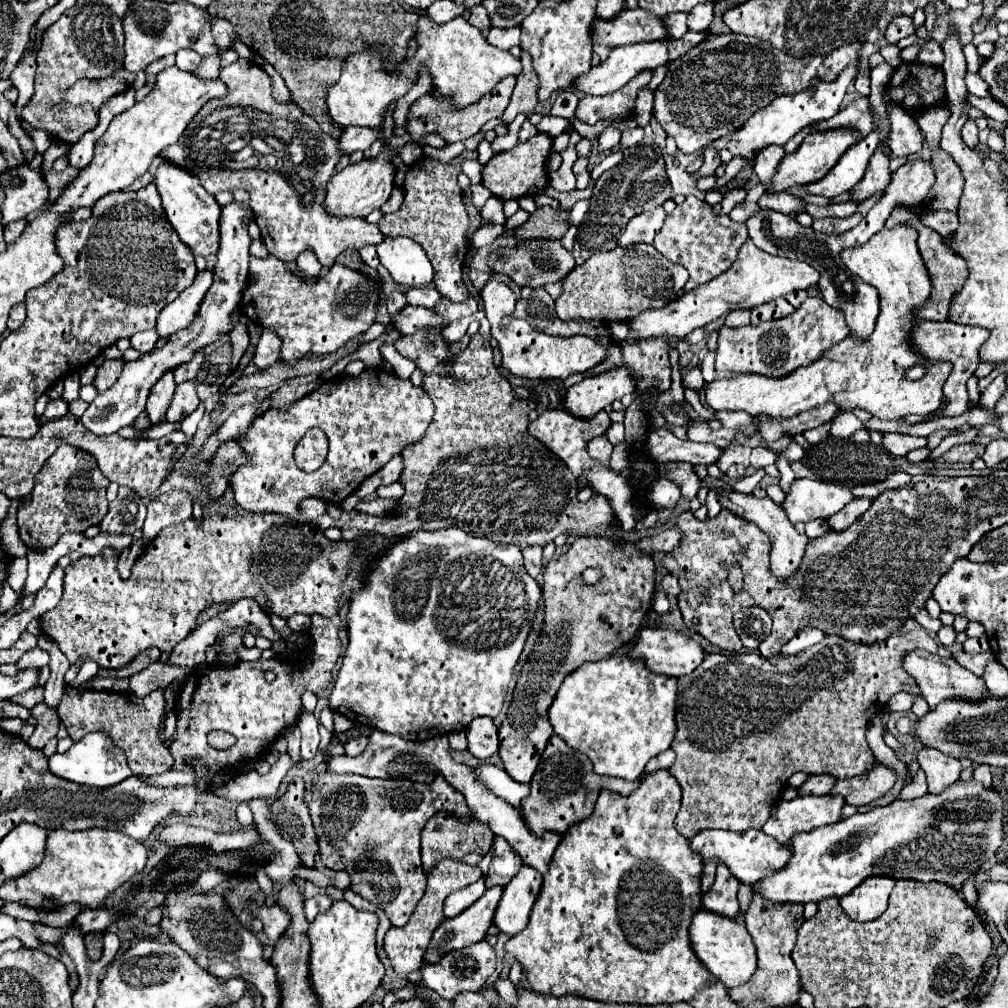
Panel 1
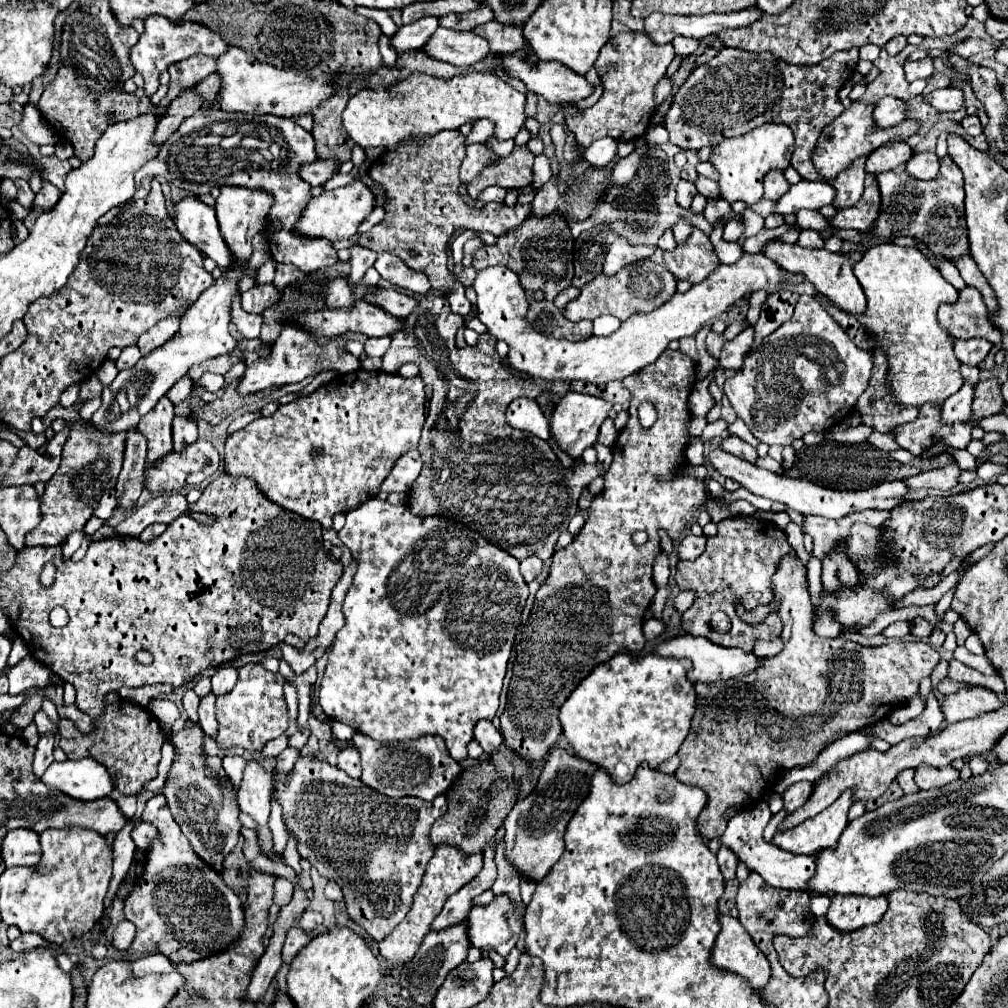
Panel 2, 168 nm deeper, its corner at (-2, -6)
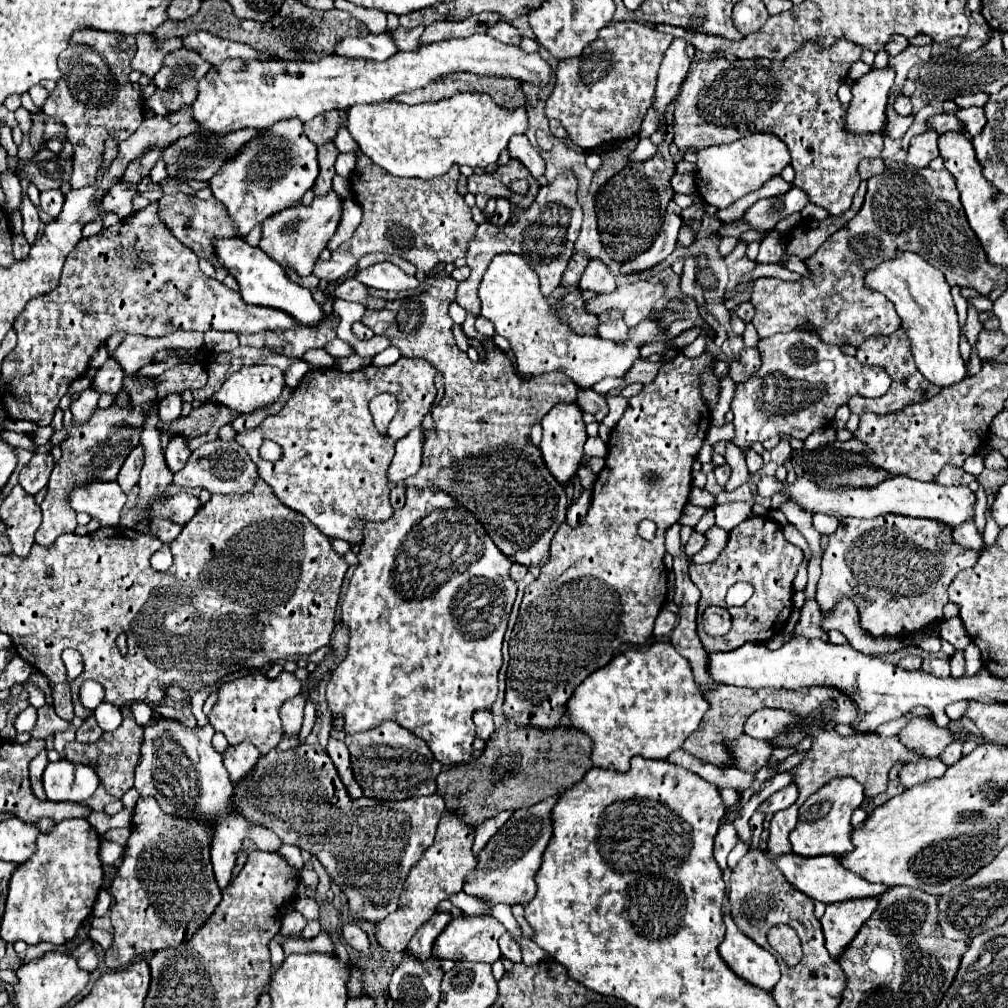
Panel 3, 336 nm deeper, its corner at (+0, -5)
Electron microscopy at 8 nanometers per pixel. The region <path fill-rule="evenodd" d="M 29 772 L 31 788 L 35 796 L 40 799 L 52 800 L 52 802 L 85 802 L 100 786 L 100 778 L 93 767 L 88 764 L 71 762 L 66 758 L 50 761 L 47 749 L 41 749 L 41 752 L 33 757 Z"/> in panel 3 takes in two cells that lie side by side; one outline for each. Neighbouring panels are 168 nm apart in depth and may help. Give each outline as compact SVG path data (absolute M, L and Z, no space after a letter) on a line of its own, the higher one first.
M41 749L41 752L37 753L37 756L33 757L30 763L30 781L31 788L35 796L40 799L46 799L44 786L42 783L42 774L50 760L48 759L48 750Z
M62 758L47 764L42 774L42 783L46 799L80 803L93 796L100 786L100 778L90 765Z

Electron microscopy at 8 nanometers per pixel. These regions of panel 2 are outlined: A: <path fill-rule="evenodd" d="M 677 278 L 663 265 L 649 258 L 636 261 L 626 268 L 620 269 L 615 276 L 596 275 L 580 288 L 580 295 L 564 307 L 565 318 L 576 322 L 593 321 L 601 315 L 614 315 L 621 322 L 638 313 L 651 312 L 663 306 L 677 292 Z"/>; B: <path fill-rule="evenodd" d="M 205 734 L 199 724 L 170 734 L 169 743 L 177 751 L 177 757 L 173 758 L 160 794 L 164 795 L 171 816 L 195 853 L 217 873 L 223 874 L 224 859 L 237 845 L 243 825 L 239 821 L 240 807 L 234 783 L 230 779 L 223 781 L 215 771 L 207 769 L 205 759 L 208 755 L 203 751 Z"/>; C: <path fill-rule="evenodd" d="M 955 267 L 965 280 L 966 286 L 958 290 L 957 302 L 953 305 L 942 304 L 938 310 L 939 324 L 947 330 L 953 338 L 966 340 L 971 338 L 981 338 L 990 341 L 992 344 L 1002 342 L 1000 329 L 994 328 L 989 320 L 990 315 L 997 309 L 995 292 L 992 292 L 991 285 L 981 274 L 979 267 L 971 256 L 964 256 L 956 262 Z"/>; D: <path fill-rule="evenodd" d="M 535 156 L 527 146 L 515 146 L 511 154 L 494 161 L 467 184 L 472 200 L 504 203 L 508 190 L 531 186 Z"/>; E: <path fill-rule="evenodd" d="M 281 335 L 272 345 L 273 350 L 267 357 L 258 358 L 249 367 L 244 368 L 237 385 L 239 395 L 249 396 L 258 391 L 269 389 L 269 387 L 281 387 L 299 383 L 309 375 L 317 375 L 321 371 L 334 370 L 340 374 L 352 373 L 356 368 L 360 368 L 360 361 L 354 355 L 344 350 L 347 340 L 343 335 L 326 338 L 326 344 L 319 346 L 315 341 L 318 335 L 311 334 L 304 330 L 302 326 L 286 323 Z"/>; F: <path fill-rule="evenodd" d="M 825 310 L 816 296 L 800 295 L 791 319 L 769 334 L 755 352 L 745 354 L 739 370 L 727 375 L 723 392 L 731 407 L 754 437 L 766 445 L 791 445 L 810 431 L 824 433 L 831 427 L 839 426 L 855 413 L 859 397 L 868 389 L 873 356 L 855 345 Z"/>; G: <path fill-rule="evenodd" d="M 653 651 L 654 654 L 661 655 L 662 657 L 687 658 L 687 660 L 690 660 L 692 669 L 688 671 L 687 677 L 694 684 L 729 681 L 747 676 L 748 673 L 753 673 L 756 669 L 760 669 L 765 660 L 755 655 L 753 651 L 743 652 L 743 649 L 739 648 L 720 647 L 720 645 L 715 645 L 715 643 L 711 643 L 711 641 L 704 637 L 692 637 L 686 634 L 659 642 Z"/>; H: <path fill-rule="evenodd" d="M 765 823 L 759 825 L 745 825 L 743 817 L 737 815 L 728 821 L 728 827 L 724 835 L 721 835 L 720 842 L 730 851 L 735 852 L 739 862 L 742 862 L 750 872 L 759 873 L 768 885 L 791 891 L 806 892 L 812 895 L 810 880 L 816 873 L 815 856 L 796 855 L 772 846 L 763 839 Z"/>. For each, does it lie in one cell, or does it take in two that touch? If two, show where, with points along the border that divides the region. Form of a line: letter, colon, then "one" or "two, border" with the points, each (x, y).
A: one
B: one
C: two, border (966, 286), (970, 285), (978, 292), (989, 315)
D: two, border (508, 189), (498, 185), (489, 185), (477, 196), (478, 198)
E: one
F: one
G: one
H: one

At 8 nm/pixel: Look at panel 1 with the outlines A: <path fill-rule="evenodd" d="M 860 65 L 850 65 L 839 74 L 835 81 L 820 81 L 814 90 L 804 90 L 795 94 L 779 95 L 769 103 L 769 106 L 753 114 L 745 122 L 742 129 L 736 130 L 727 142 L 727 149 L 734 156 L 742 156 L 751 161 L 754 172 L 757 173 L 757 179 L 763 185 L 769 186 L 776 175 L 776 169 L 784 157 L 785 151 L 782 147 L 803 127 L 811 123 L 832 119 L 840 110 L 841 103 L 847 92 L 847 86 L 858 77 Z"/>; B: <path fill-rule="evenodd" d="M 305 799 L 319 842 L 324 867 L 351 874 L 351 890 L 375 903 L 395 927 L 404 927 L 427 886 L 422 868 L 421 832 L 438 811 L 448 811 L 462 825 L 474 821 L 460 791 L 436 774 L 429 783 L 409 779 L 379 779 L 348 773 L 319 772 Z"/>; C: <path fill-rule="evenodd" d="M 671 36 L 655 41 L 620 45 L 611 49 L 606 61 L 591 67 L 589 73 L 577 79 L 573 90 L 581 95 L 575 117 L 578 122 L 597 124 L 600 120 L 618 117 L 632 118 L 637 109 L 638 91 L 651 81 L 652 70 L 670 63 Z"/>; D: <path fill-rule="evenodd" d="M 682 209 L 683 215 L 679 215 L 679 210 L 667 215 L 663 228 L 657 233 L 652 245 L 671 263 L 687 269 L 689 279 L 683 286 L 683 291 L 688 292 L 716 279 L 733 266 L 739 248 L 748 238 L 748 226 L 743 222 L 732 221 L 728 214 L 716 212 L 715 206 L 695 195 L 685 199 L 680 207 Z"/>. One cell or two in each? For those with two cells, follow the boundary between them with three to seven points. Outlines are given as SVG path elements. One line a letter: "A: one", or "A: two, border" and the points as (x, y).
A: two, border (781, 146), (773, 143), (764, 146), (753, 156), (751, 161)
B: one
C: two, border (651, 70), (645, 69), (637, 73), (623, 86), (612, 92), (602, 95), (581, 95)
D: one

